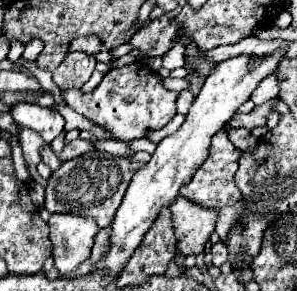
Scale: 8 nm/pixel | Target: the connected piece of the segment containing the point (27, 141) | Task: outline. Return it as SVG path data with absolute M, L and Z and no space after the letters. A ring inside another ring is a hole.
M19 126L17 128L19 132L19 144L23 148L23 158L27 164L39 164L41 162L41 156L39 156L39 148L45 146L45 142L41 142L41 136L31 130L31 128L25 128L25 126Z

